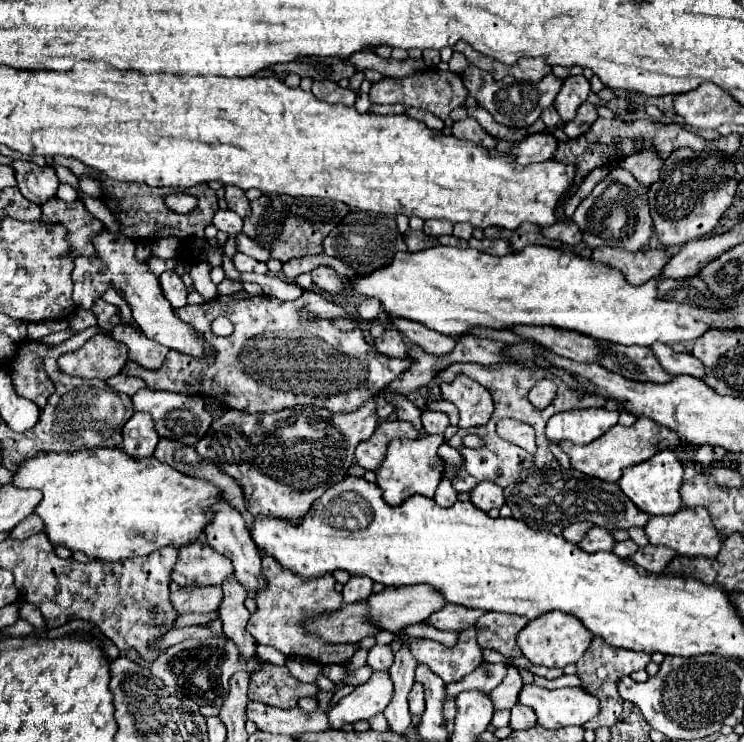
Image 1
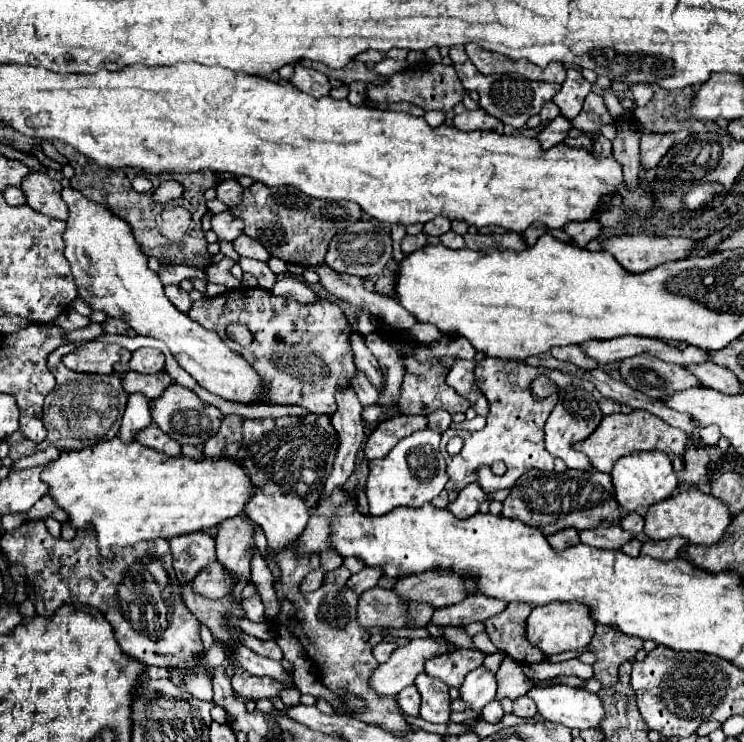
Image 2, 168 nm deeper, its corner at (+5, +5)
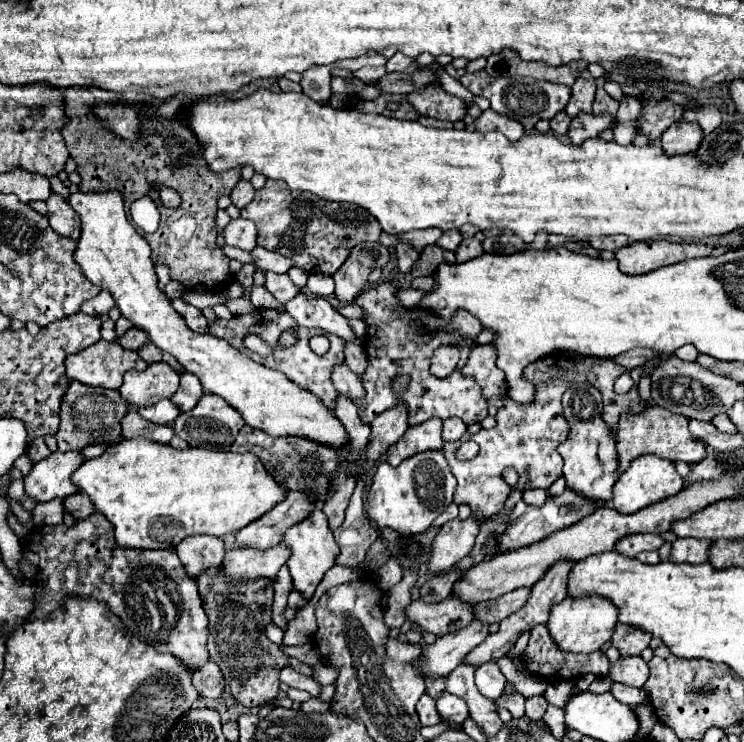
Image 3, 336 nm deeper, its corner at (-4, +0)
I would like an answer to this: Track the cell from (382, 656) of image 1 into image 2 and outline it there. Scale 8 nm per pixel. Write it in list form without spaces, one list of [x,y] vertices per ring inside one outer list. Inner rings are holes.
[[[381,641],[379,645],[373,647],[373,655],[375,655],[377,663],[385,663],[395,649],[397,649],[397,643],[385,643],[385,641]]]

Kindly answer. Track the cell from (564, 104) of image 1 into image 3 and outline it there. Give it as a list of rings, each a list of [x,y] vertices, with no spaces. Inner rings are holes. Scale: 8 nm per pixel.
[[[582,70],[580,76],[576,78],[576,82],[572,84],[572,98],[570,98],[568,106],[566,106],[566,114],[570,118],[574,118],[580,110],[592,112],[594,92],[596,92],[596,82],[594,82],[592,74],[588,70]]]

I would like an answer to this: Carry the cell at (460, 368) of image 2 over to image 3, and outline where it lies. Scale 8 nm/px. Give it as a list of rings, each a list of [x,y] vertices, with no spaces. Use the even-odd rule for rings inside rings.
[[[492,344],[474,346],[462,372],[476,378],[476,382],[482,386],[482,396],[490,406],[502,406],[504,372],[500,372],[500,368],[496,366],[496,350],[492,348]]]

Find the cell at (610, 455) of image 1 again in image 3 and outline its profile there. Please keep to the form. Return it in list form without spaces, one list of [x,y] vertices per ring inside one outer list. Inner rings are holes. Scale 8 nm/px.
[[[650,406],[642,414],[622,414],[616,432],[616,450],[620,458],[620,472],[624,472],[630,462],[642,454],[656,454],[672,462],[682,460],[688,464],[696,464],[706,458],[706,444],[690,434],[688,418],[682,414],[672,414],[660,406]]]

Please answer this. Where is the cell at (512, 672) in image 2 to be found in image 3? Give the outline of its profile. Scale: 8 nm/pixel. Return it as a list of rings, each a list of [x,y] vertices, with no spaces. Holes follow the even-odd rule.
[[[610,677],[596,678],[596,680],[589,686],[588,690],[591,692],[602,694],[611,690],[613,681]]]

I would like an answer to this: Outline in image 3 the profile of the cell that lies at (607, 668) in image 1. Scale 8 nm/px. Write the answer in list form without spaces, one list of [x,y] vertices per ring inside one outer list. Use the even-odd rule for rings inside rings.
[[[616,624],[616,630],[612,634],[612,644],[620,650],[622,656],[640,656],[644,648],[648,648],[652,640],[650,632],[644,632],[640,628],[632,628],[626,624]]]

